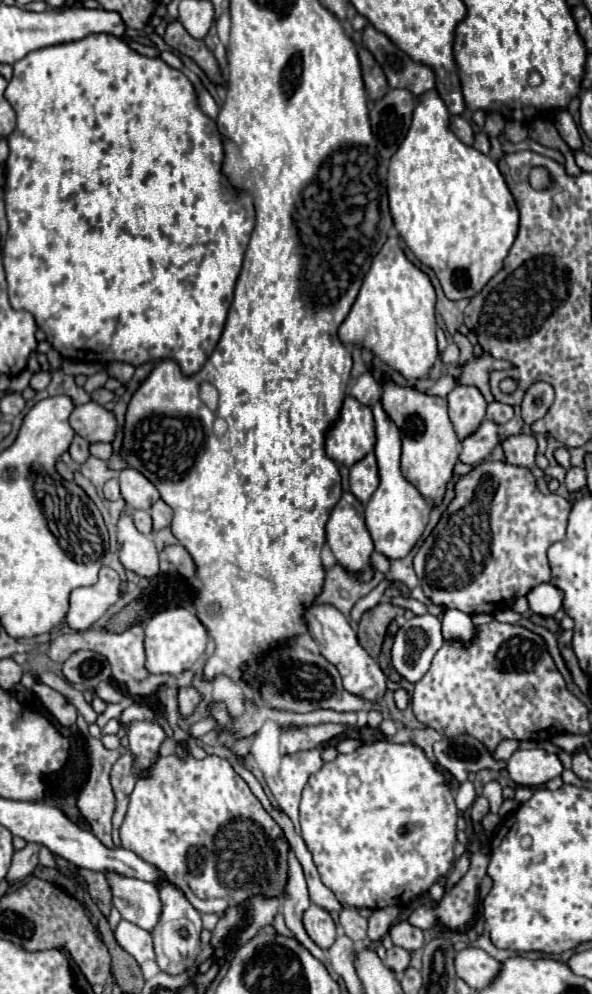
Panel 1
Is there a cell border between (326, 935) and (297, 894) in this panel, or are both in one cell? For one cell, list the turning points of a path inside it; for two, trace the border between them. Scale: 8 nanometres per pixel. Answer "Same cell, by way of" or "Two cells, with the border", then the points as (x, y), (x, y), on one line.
Two cells, with the border (312, 902), (311, 906), (303, 913), (302, 922), (305, 931), (307, 932), (307, 935), (309, 935), (309, 937), (324, 951)

